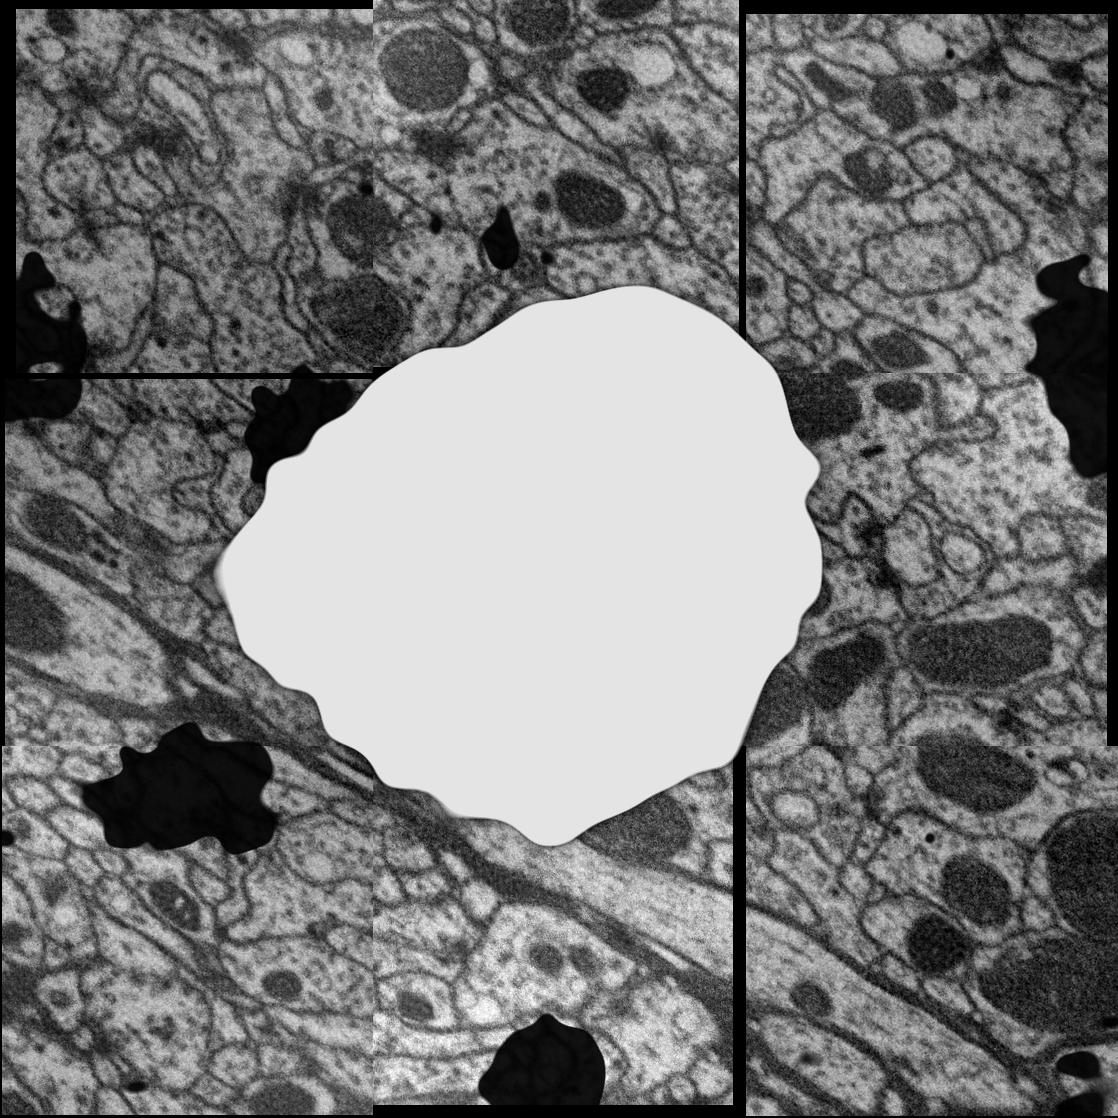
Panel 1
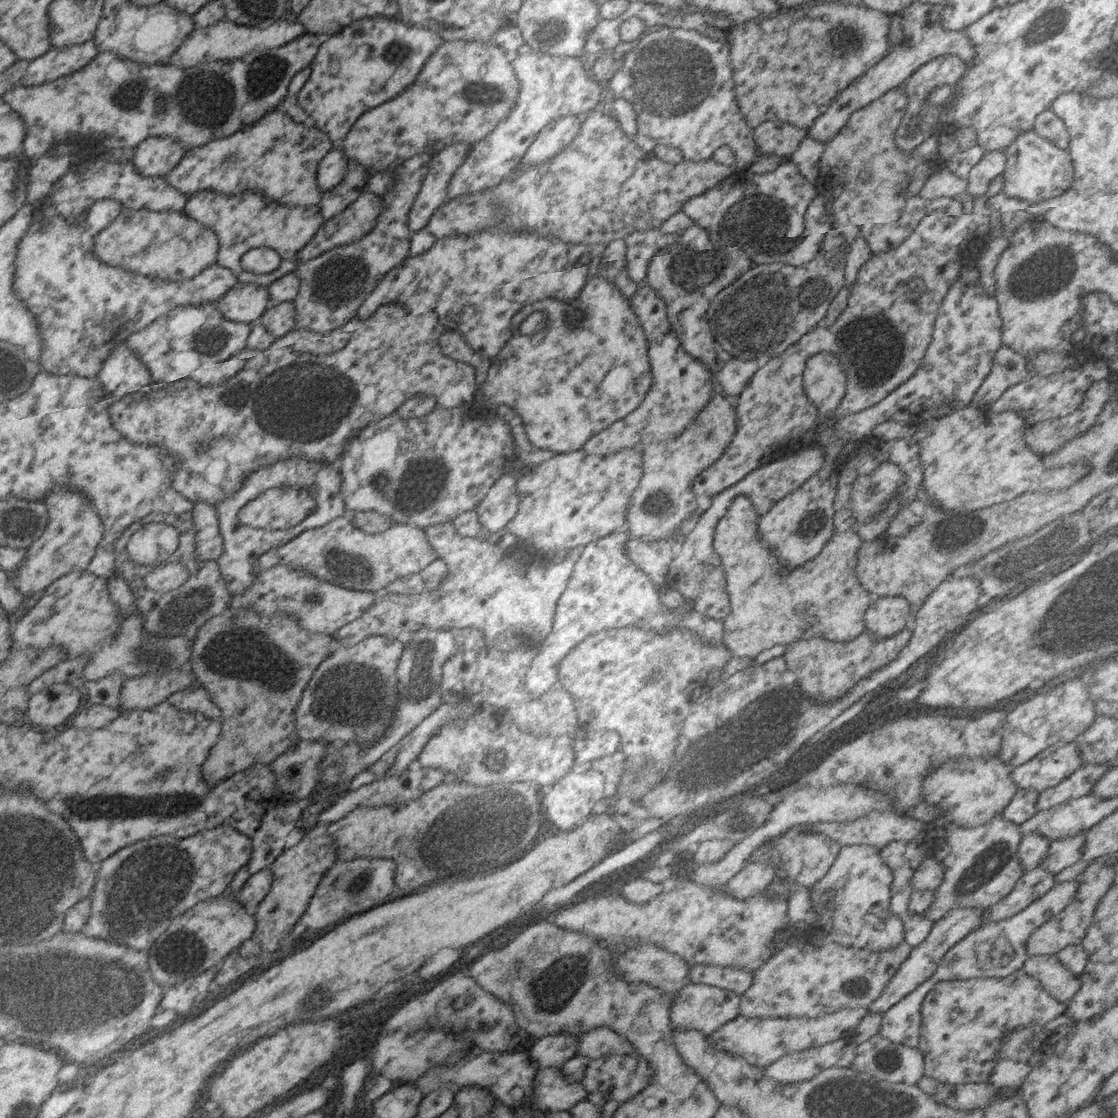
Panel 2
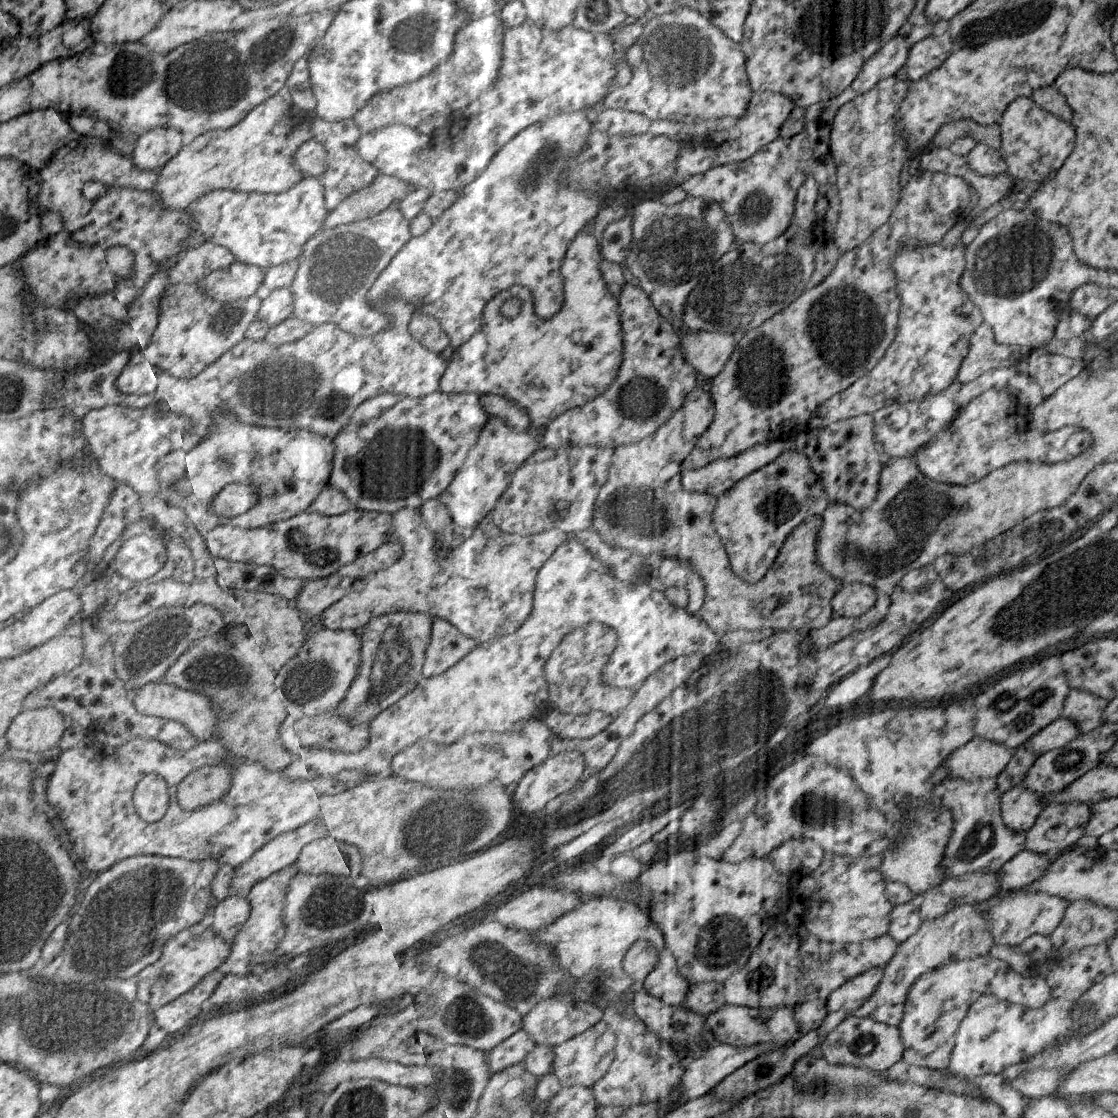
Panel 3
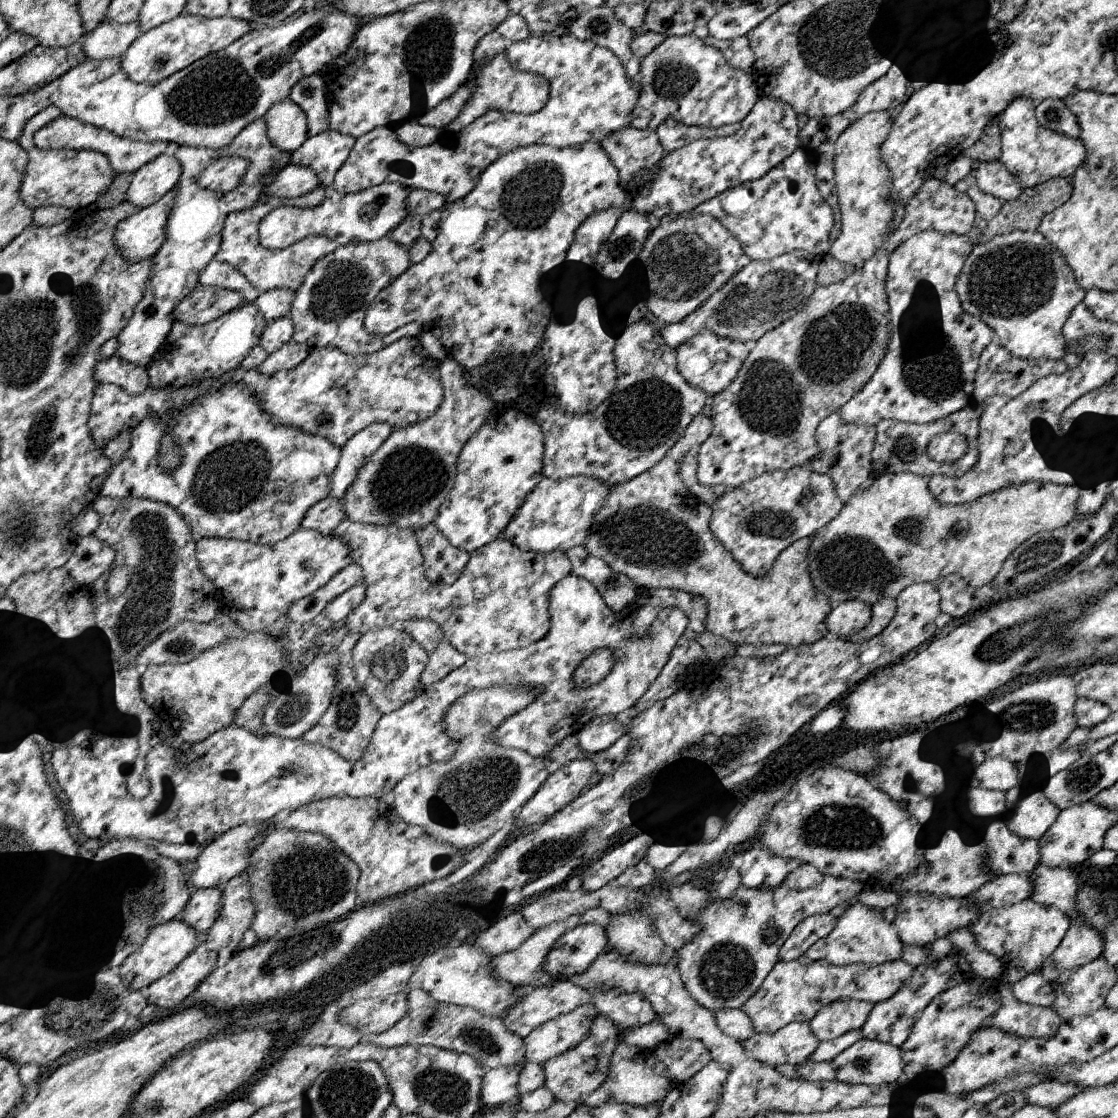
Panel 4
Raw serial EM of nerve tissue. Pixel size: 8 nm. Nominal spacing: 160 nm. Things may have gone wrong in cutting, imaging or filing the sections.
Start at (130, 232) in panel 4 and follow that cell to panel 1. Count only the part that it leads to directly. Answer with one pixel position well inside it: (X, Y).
(823, 146)

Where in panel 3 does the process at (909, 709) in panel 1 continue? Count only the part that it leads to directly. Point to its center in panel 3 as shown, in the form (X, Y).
(140, 652)

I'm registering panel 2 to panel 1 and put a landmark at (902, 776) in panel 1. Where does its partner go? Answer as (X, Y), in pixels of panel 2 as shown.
(228, 776)

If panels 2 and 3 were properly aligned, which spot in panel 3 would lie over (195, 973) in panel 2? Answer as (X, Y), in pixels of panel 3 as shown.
(189, 994)

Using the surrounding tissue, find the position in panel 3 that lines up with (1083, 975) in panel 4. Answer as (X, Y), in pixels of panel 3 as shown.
(1076, 957)

